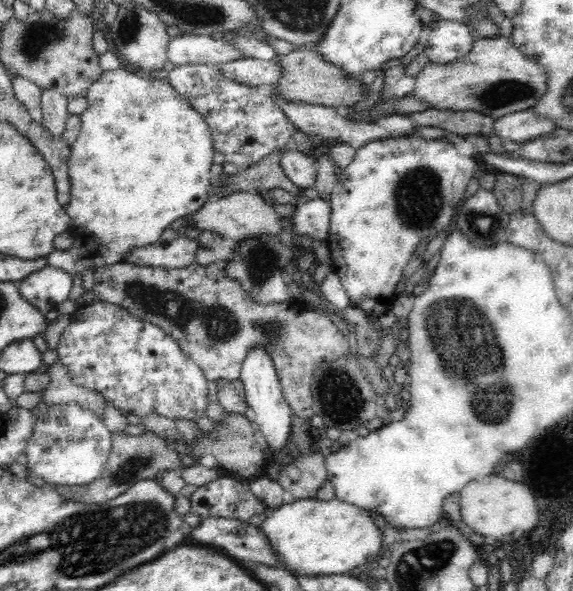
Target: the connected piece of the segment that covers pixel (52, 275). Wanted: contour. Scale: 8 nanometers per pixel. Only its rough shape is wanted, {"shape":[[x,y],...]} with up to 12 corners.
{"shape":[[46,266],[21,281],[46,314],[68,299],[70,273]]}

